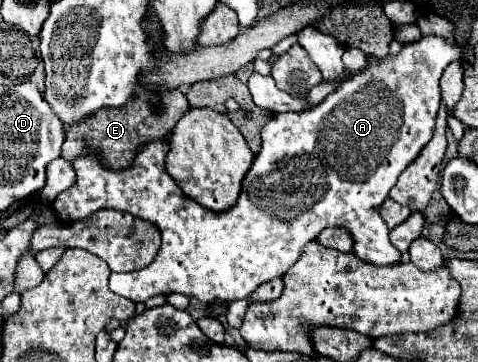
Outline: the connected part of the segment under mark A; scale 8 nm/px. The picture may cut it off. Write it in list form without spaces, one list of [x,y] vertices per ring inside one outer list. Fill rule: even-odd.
[[[424,36],[418,42],[404,44],[398,54],[370,58],[370,70],[362,70],[362,74],[354,74],[354,78],[348,74],[344,82],[338,82],[338,90],[330,92],[318,106],[312,106],[302,114],[276,114],[262,128],[262,150],[254,156],[254,162],[242,180],[236,204],[224,212],[200,206],[170,180],[170,174],[164,168],[170,150],[166,138],[138,146],[136,156],[126,170],[108,170],[96,150],[86,146],[86,154],[72,160],[76,182],[66,192],[58,194],[50,208],[64,224],[90,218],[90,214],[96,214],[102,208],[112,208],[158,226],[162,246],[154,262],[138,272],[110,274],[110,290],[132,302],[146,302],[150,296],[170,292],[180,292],[188,298],[198,298],[200,302],[248,298],[260,284],[282,278],[296,264],[300,250],[324,228],[332,226],[342,226],[352,232],[354,254],[358,254],[358,258],[378,266],[396,264],[400,262],[400,252],[392,246],[390,230],[374,206],[380,206],[388,198],[398,176],[430,142],[440,108],[440,76],[444,68],[456,60],[462,60],[460,44],[452,44],[438,36]]]

